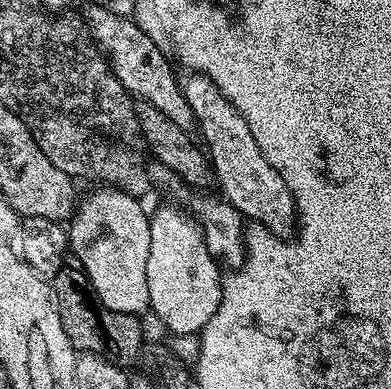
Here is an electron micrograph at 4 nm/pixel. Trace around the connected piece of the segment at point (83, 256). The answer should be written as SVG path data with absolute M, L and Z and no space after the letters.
M111 186L93 188L90 195L79 200L68 225L69 250L79 261L79 266L90 278L96 294L106 307L124 314L141 316L149 310L149 281L146 279L146 262L150 253L151 218L145 213L143 202L129 193L114 189Z

